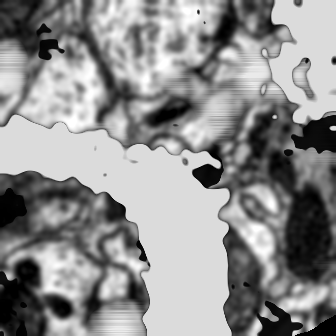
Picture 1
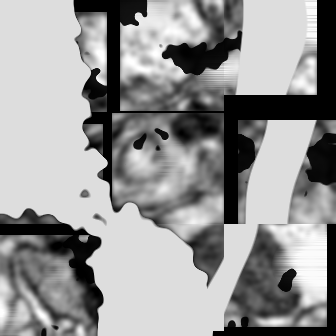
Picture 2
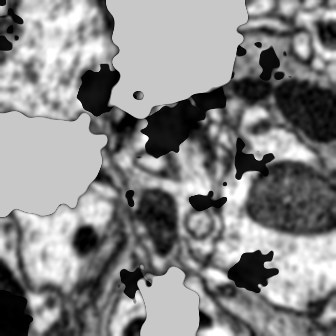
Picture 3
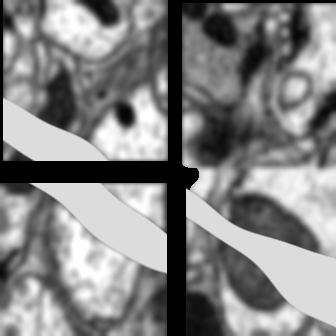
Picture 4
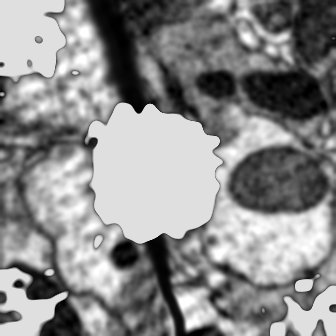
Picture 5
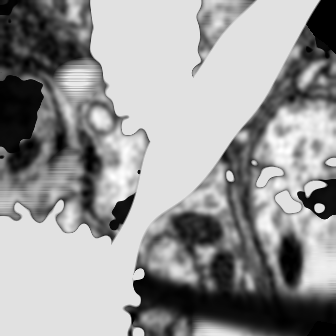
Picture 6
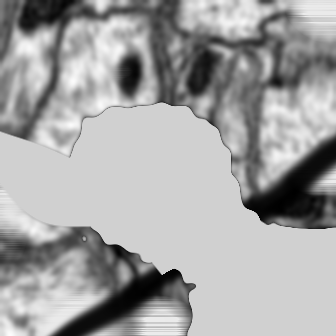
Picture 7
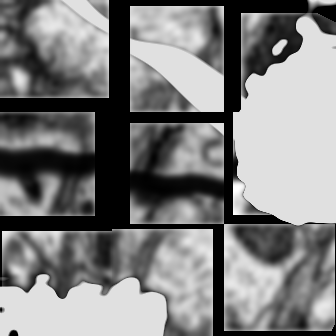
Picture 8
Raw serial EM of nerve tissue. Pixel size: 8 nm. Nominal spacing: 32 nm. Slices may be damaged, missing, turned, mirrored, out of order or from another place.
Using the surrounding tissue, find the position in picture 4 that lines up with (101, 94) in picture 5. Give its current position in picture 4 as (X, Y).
(26, 325)

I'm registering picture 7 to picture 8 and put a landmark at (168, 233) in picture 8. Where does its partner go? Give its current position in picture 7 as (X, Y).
(260, 147)

